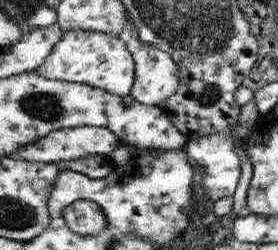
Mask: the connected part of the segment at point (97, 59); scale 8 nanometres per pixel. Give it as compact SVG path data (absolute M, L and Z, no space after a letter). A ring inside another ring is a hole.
M70 29L55 46L51 57L35 72L50 80L89 84L122 96L133 94L137 81L137 59L124 39L102 31Z

